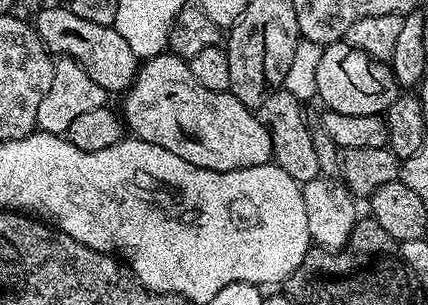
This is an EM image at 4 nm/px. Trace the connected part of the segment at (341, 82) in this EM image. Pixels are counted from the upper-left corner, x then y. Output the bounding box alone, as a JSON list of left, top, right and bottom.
[316,40,402,116]

